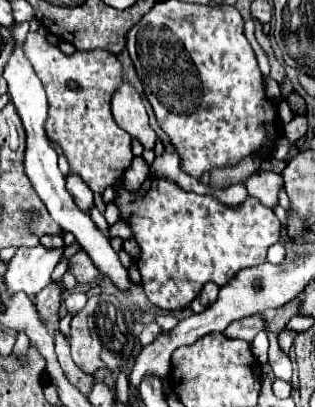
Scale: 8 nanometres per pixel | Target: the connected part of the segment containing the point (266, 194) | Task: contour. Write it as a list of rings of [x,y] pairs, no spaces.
[[[257,170],[247,182],[245,188],[249,192],[249,196],[257,198],[261,204],[275,208],[277,206],[277,196],[281,190],[281,174],[275,172],[267,172],[267,170]]]

